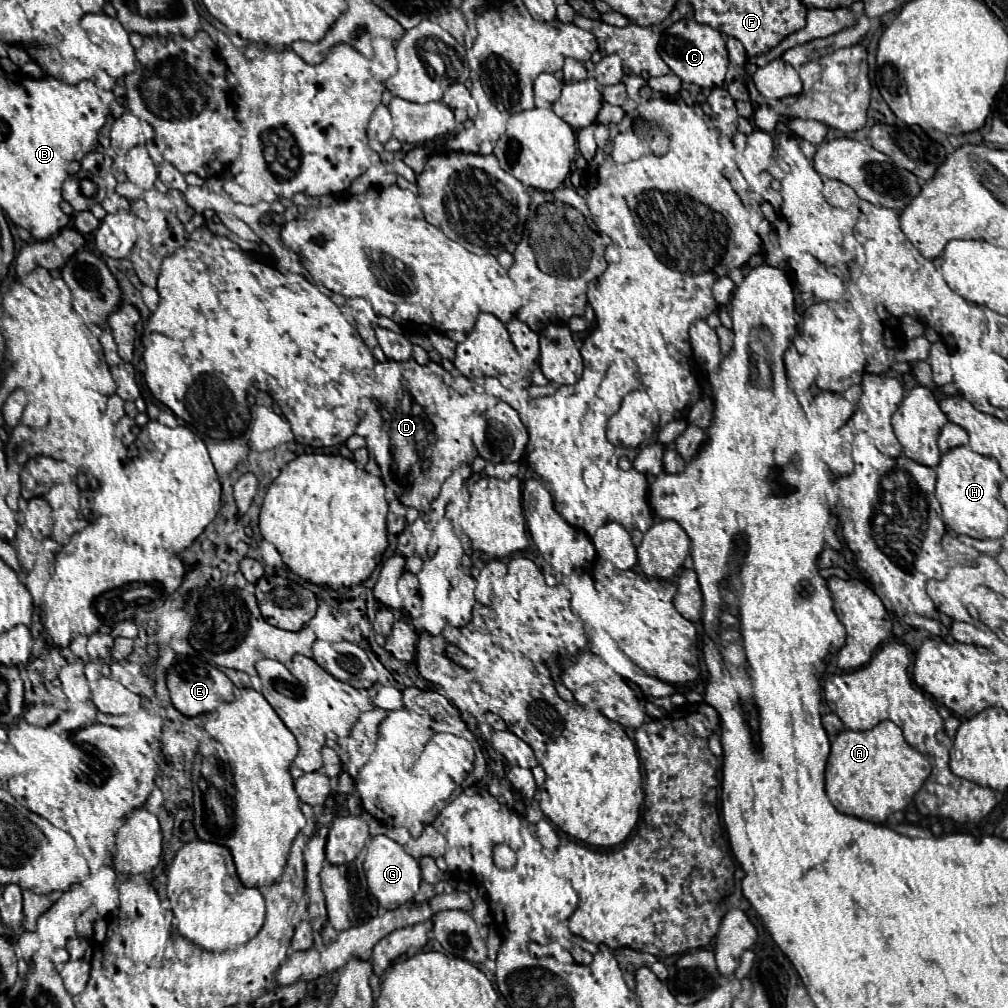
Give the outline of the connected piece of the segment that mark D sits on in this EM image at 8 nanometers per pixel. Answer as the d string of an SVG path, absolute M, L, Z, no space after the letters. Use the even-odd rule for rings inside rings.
M412 359L404 363L384 361L374 365L374 375L374 397L380 423L374 425L374 433L366 435L368 449L378 469L384 473L384 481L390 477L398 485L396 501L424 513L430 501L438 497L442 483L456 469L476 459L478 453L472 445L472 427L478 415L485 415L483 407L485 410L486 406L482 399L476 401L470 395L458 393L446 381L448 375L438 363L418 365ZM466 417L467 426L471 426L468 431L464 427Z

